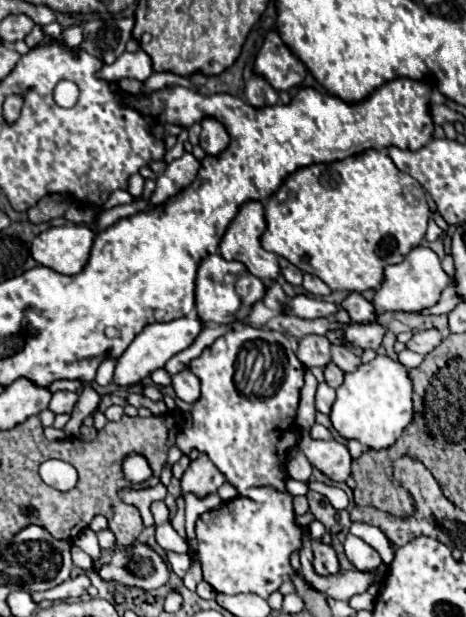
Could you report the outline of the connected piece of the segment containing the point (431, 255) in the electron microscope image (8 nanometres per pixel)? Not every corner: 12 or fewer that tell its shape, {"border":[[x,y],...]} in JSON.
{"border":[[416,246],[384,270],[378,314],[420,312],[450,276],[436,252]]}

